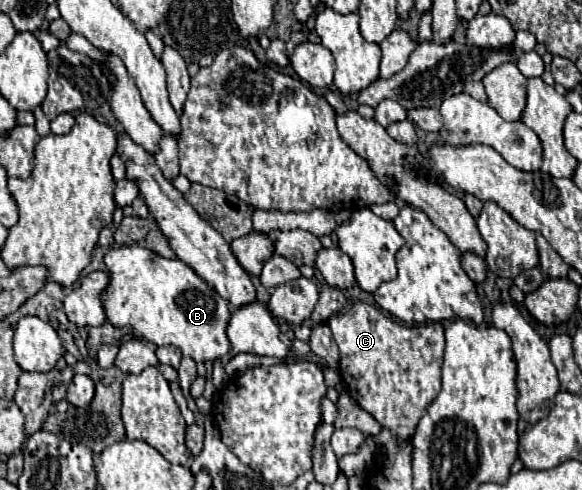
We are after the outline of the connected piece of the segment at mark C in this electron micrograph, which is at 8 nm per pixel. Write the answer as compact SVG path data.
M357 302L347 312L331 316L329 328L339 346L339 372L347 394L381 426L397 438L407 440L431 404L431 398L439 394L439 362L445 348L443 326L439 322L403 326L375 306Z

